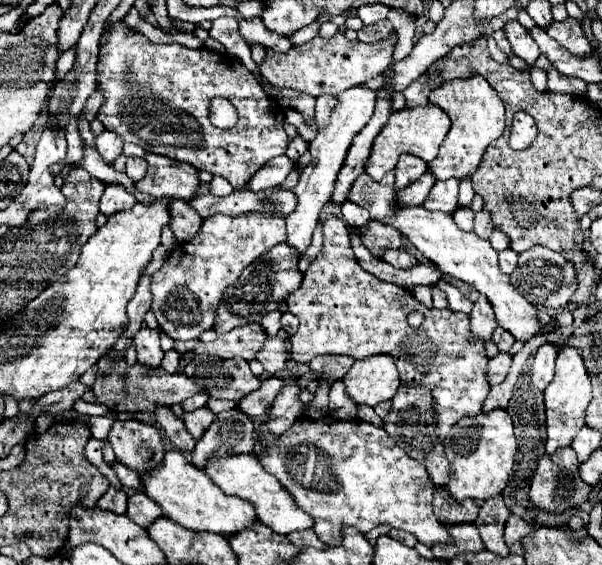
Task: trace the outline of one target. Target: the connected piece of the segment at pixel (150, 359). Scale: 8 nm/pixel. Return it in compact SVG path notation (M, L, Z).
M142 326L138 336L134 336L134 346L138 352L138 362L144 366L158 366L164 358L164 352L160 348L160 330L152 330L148 326Z

